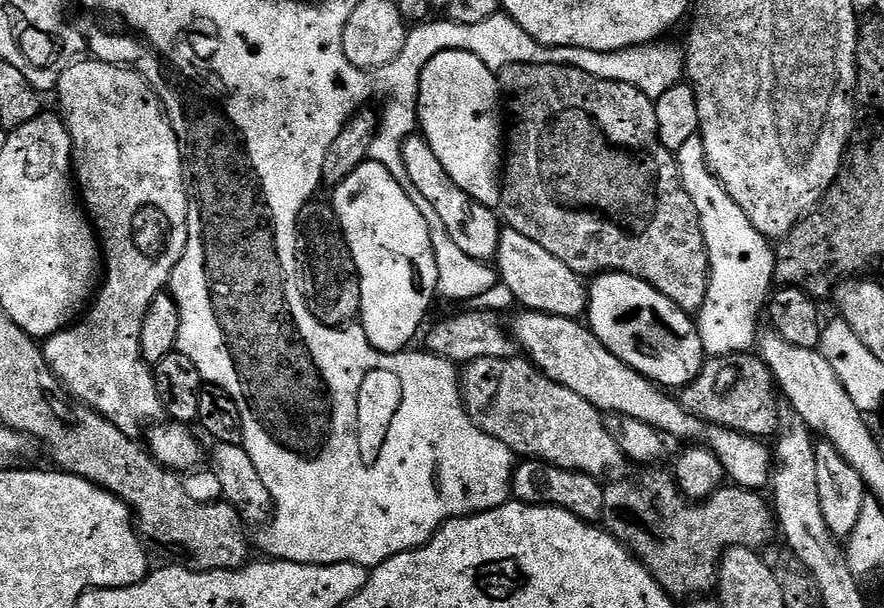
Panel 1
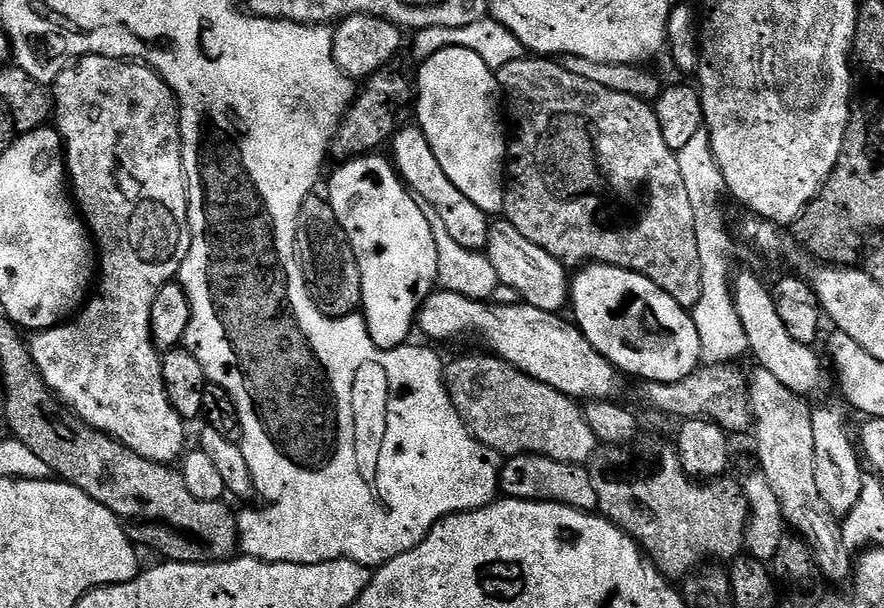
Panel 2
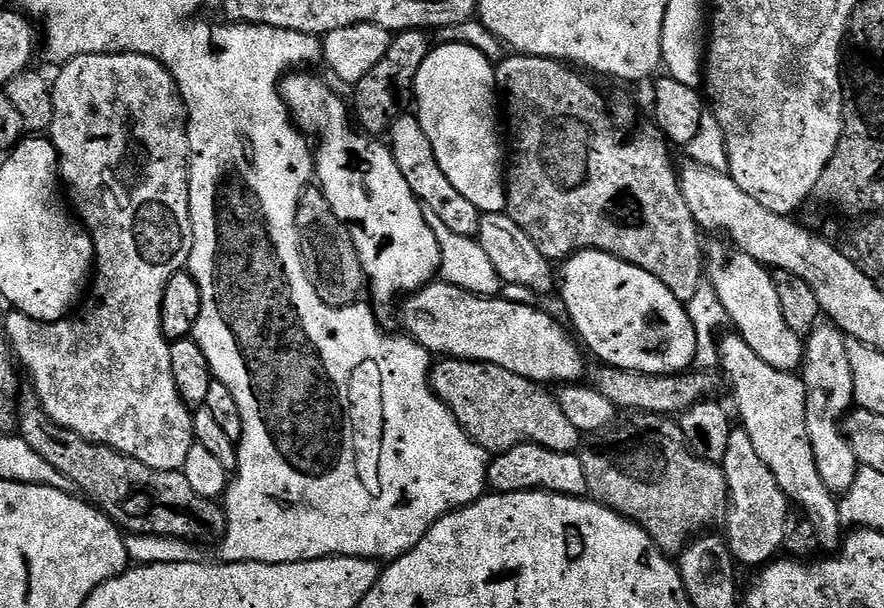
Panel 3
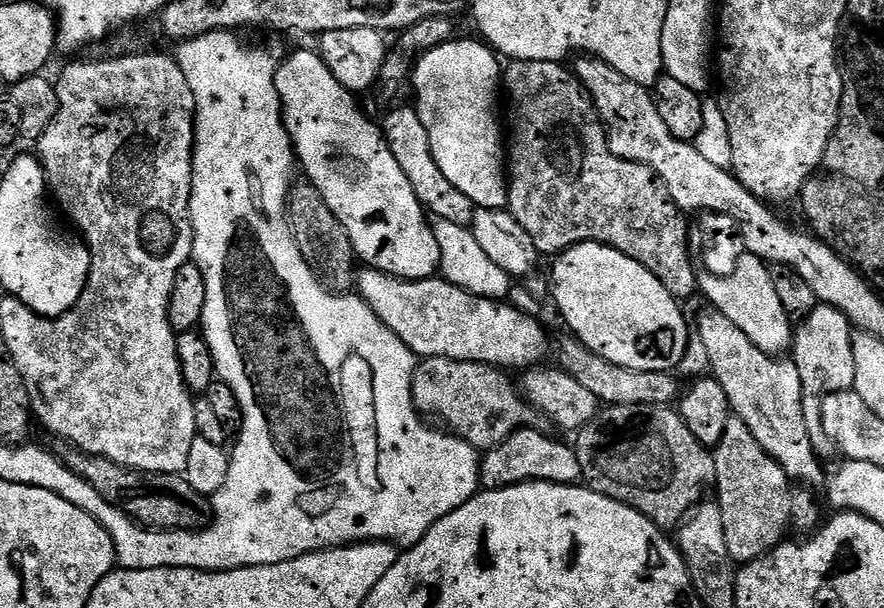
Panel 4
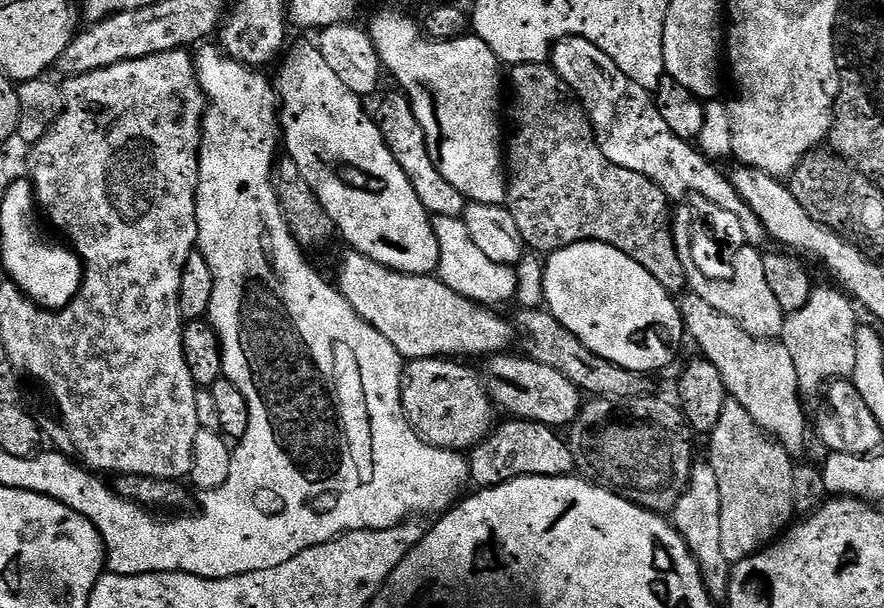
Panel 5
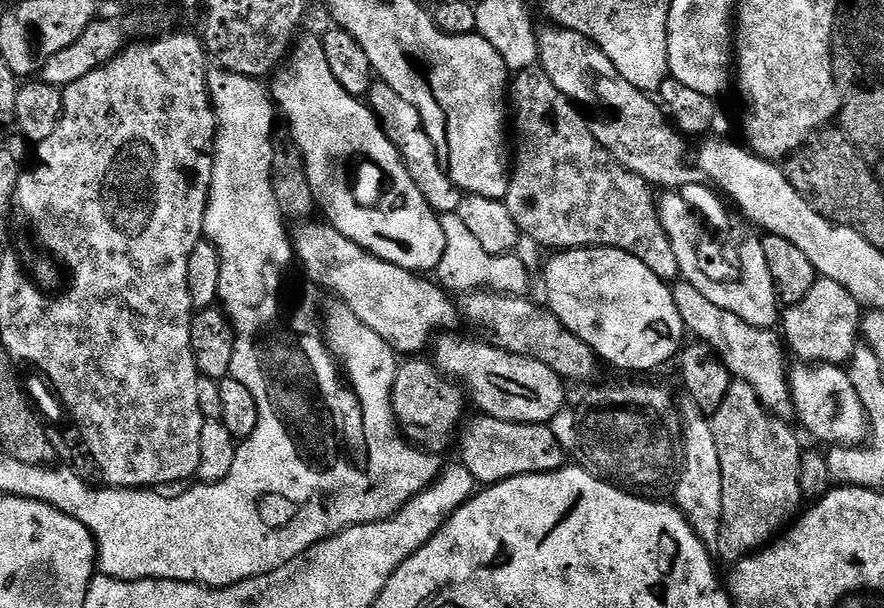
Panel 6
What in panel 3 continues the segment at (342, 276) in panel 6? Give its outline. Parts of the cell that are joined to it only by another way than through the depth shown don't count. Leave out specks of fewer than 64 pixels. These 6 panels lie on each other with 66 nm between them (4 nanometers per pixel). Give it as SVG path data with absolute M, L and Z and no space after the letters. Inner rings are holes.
M433 282L411 293L403 304L403 331L437 357L480 360L483 364L502 366L502 370L522 374L522 378L541 386L563 386L585 379L585 349L567 327L564 329L540 306L476 296L443 282Z

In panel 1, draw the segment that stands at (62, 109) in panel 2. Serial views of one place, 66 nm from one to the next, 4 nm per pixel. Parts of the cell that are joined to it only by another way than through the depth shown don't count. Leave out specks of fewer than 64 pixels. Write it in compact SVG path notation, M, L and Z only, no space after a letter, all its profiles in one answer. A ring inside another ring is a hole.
M81 58L68 65L60 74L60 80L54 89L55 95L60 95L59 115L68 127L68 133L72 139L72 167L74 169L74 180L78 185L79 195L82 197L83 207L86 209L92 227L100 241L102 249L102 283L91 301L90 307L83 313L79 322L73 323L64 331L47 337L42 347L46 362L52 368L52 373L60 379L61 384L68 389L73 398L93 408L98 414L102 414L118 430L122 430L130 437L135 437L136 432L143 433L149 426L155 425L165 415L162 402L158 398L158 386L156 385L156 373L153 365L144 361L142 354L142 326L146 318L146 312L150 310L150 302L159 292L169 287L172 272L178 266L182 254L188 245L188 197L190 195L189 185L186 183L186 169L184 167L184 153L180 151L180 140L174 134L172 124L168 121L168 114L164 110L164 103L158 98L158 94L136 73L135 68L129 68L123 64L108 64L105 60L95 58Z

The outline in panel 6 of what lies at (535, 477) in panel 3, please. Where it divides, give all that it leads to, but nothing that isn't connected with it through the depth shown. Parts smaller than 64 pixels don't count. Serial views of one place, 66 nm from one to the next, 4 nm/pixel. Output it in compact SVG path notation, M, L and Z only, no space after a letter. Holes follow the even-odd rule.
M476 414L476 417L470 420L463 425L458 436L458 441L460 440L458 460L466 470L470 470L477 485L501 484L504 480L515 476L557 472L565 467L565 445L561 444L548 424L515 424L509 420L499 420L483 414Z

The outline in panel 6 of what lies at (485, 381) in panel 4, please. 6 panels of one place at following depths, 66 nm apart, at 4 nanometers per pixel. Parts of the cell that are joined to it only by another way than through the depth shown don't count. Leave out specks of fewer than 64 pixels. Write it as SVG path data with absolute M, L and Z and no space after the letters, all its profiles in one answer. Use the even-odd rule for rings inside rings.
M408 358L399 365L392 387L392 412L403 435L411 443L425 450L440 450L448 439L457 435L464 416L466 393L461 385L441 376L435 363L428 364L424 358Z

